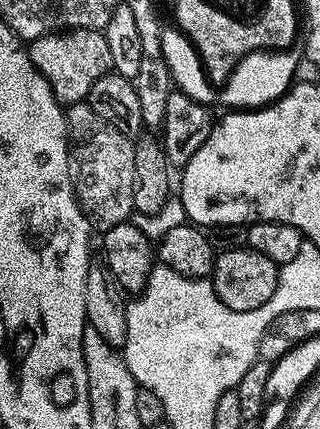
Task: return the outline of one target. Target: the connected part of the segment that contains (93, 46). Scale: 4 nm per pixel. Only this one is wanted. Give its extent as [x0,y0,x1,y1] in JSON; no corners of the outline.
[28,28,112,106]

